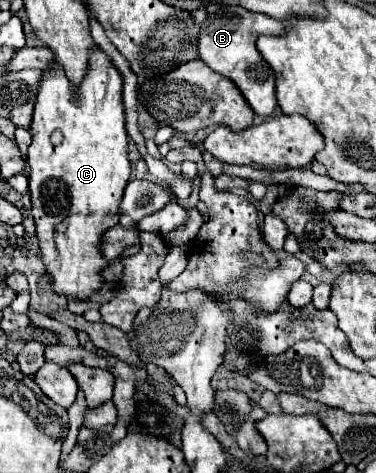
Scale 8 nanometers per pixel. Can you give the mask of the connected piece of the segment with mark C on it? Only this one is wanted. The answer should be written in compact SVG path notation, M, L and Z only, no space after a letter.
M97 44L89 52L89 68L79 86L73 86L61 66L53 62L39 82L37 102L33 110L31 136L33 142L27 152L27 164L31 168L29 194L33 202L33 218L37 226L41 256L47 266L53 290L73 298L87 298L101 286L101 270L107 266L97 256L97 236L105 228L119 224L119 202L131 176L131 164L127 160L127 130L123 110L123 76L115 68L111 56Z

